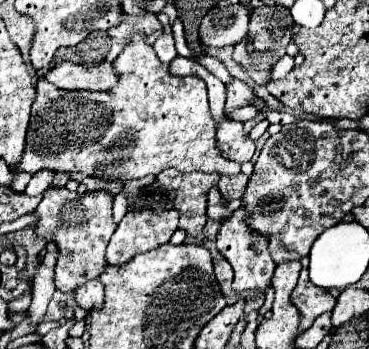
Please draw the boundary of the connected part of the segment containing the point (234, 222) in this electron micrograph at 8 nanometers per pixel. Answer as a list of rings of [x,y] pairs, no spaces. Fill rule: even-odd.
[[[239,207],[237,211],[231,213],[231,217],[227,217],[217,233],[217,249],[225,255],[225,259],[231,263],[233,271],[235,271],[235,279],[233,279],[233,289],[237,293],[243,291],[251,291],[255,295],[263,295],[267,291],[267,287],[271,287],[271,277],[275,271],[275,263],[271,259],[269,253],[269,239],[267,235],[257,235],[249,223],[247,223],[249,215],[243,207]]]

